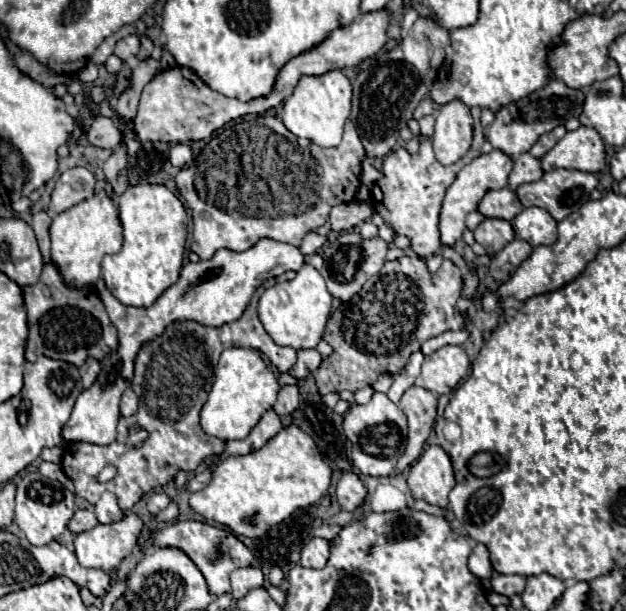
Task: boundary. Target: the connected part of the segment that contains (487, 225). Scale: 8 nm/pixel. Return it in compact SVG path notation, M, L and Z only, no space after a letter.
M485 219L475 229L475 241L487 249L487 253L501 251L509 241L513 241L513 227L505 219Z

